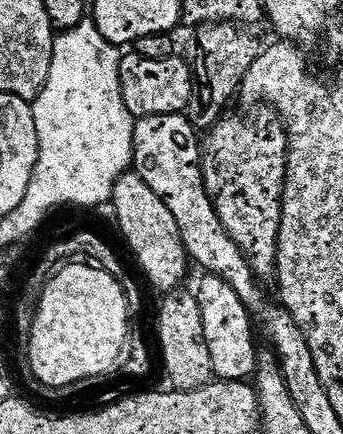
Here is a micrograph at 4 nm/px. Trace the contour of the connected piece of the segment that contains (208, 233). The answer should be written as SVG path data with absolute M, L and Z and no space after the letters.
M163 112L157 116L142 116L133 125L133 158L135 170L163 198L171 210L186 245L194 244L209 255L216 271L221 274L246 271L247 261L221 224L201 173L201 145L198 129L181 112Z

